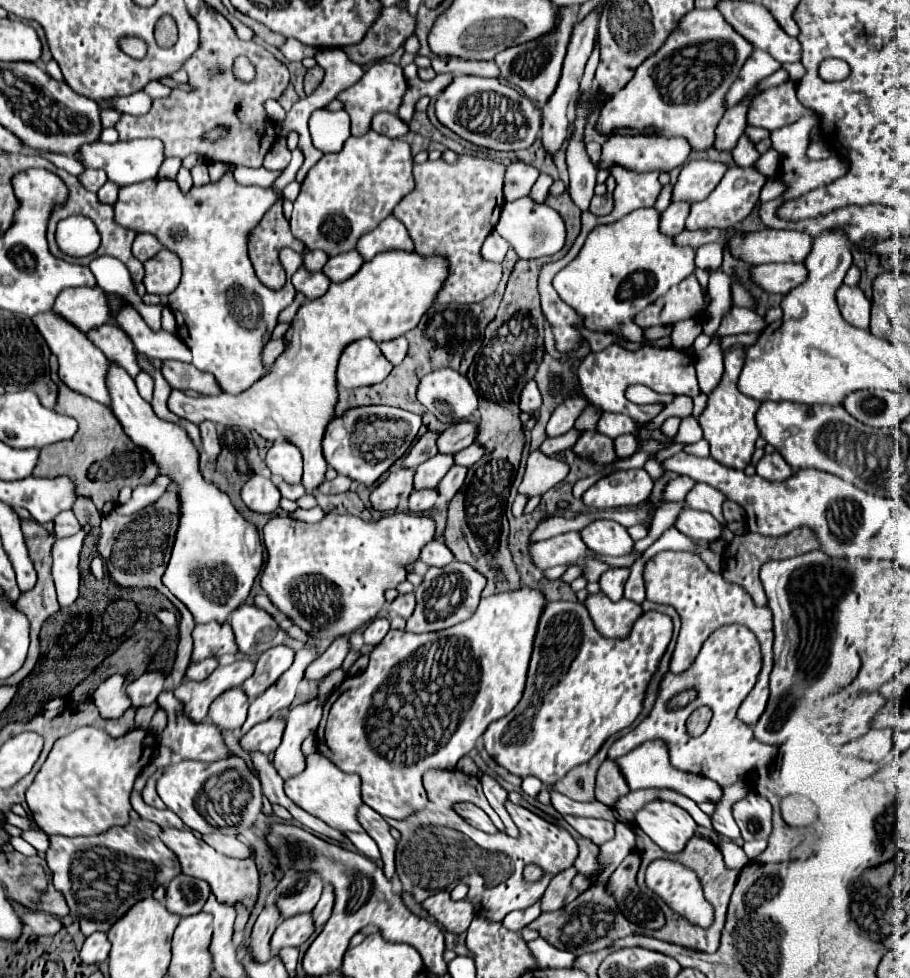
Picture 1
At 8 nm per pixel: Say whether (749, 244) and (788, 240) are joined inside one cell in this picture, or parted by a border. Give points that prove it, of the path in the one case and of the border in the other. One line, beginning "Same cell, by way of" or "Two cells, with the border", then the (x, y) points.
Same cell, by way of (769, 244)

